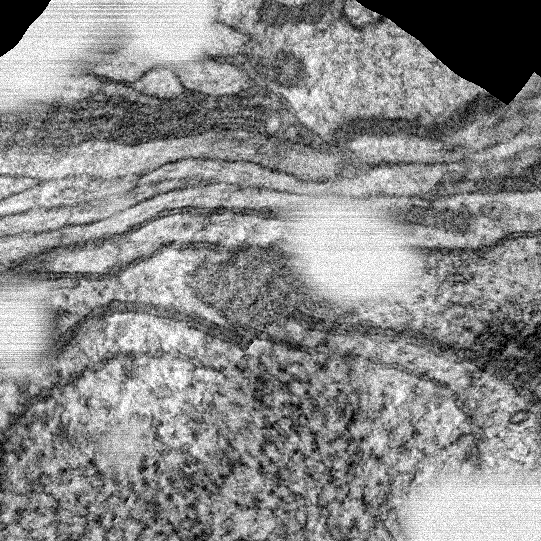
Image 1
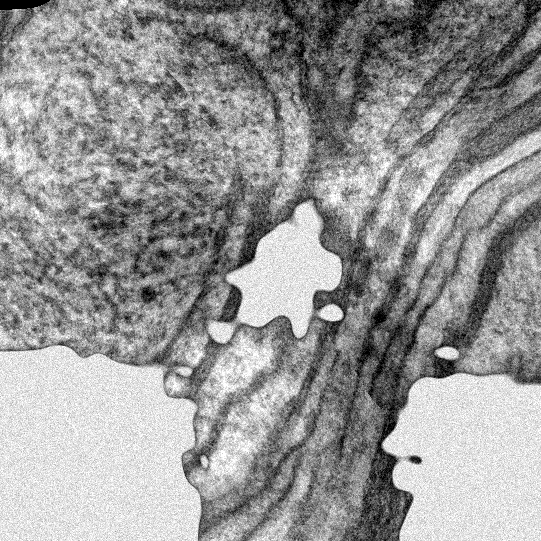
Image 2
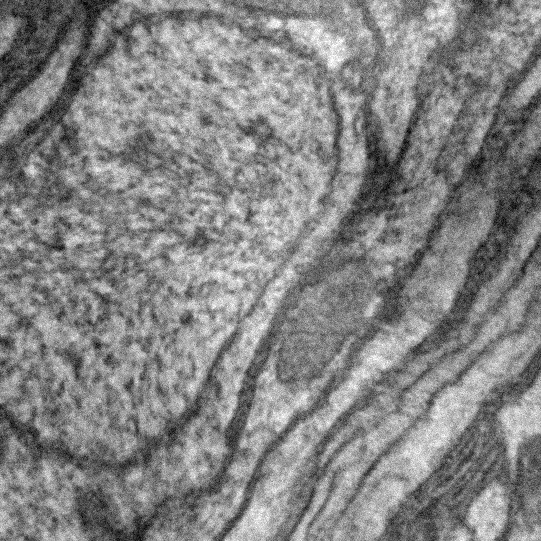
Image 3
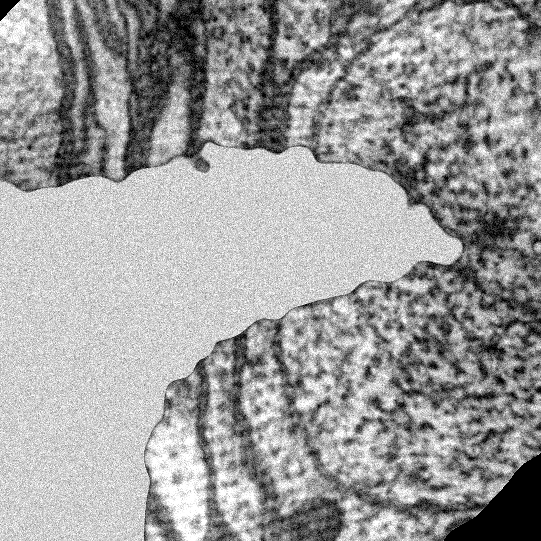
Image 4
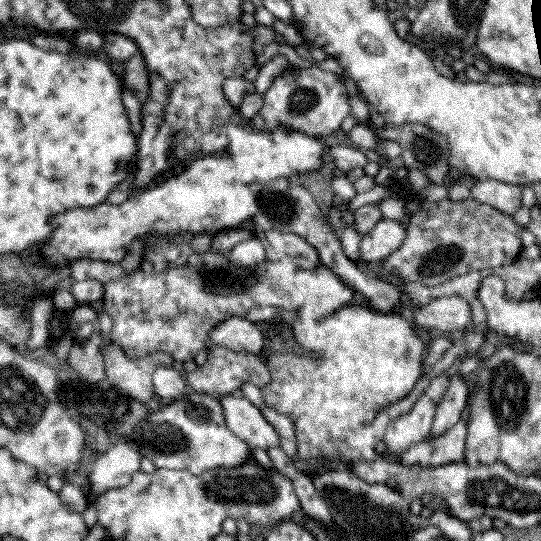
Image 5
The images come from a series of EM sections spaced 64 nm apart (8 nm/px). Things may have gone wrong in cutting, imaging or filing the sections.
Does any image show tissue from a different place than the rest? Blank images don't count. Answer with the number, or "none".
5

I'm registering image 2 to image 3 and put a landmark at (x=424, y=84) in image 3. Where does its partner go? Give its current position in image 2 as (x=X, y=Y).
(x=371, y=66)

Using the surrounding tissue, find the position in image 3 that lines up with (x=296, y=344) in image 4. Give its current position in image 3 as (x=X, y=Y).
(x=188, y=380)

